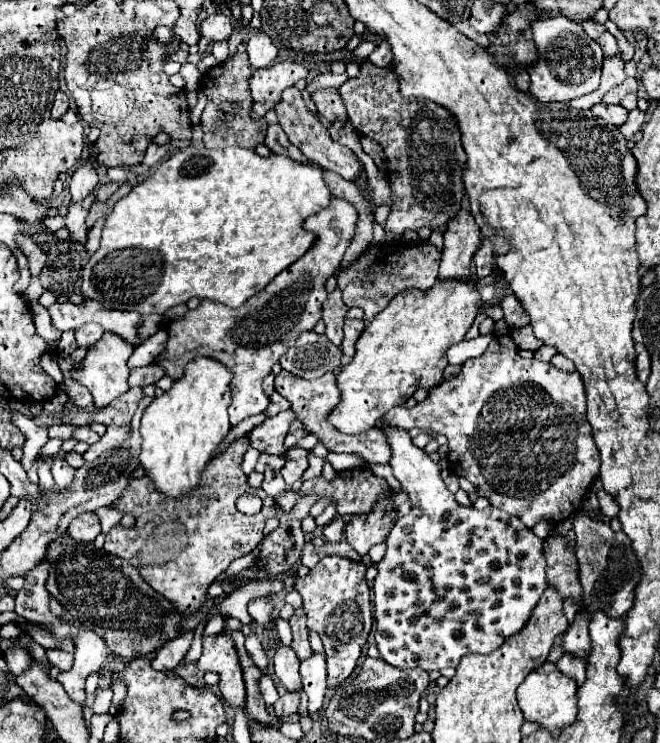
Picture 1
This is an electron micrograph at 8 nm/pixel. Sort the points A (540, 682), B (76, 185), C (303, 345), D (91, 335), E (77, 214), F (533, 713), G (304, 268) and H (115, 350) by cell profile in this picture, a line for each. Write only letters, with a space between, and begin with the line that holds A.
A F
B
C
D
E
G
H

